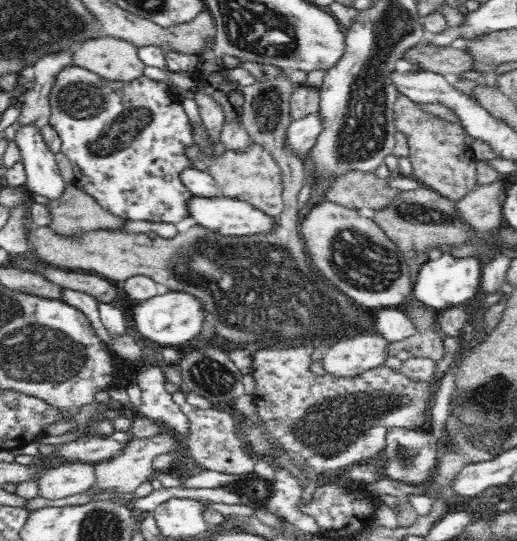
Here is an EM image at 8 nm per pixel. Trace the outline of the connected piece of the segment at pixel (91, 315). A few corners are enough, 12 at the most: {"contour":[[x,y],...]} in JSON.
{"contour":[[63,288],[63,302],[85,314],[113,353],[112,338],[100,319],[98,301],[87,293]]}

